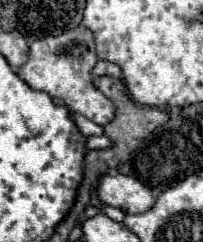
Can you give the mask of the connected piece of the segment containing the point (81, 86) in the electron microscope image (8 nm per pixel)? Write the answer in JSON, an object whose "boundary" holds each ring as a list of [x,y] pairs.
{"boundary":[[[78,26],[70,32],[62,32],[60,36],[46,36],[40,40],[34,40],[30,46],[30,58],[28,62],[18,70],[18,76],[34,90],[44,90],[52,98],[58,96],[64,100],[64,104],[74,114],[84,114],[88,120],[106,126],[114,114],[114,104],[94,86],[92,80],[92,68],[98,62],[96,48],[94,48],[94,34]]]}

